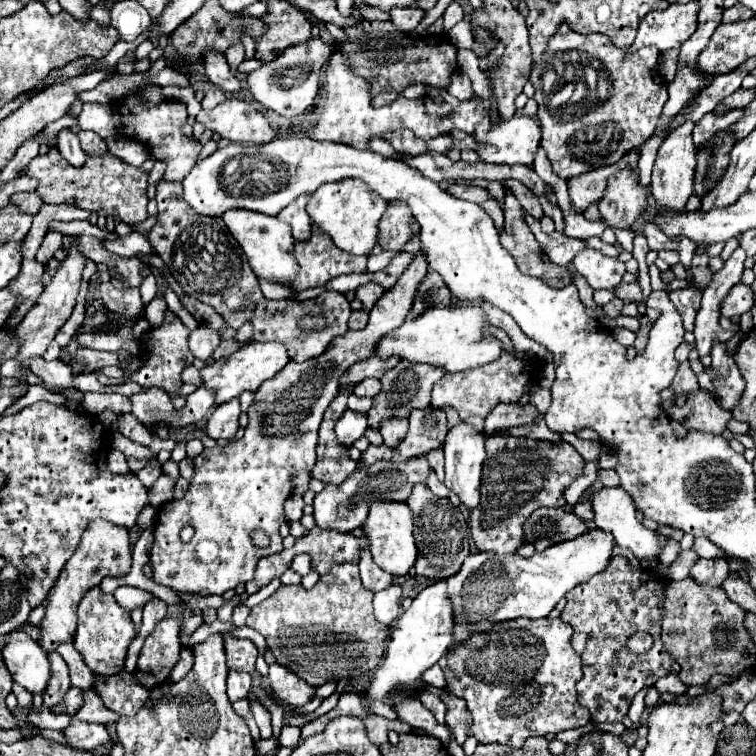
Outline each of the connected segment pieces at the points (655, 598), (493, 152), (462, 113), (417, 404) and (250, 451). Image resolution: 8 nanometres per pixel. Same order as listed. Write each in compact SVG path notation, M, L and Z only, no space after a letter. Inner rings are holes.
M615 556L603 574L595 576L595 580L577 584L573 590L569 590L569 594L565 594L567 604L559 618L573 626L575 632L591 636L581 654L583 678L577 682L579 702L589 708L591 720L621 722L627 716L631 700L639 690L653 686L657 678L665 674L679 674L681 666L673 662L673 656L663 648L661 642L661 600L665 598L665 582L669 582L669 576L657 572L649 574L647 570L635 570L625 556ZM597 578L607 584L597 582ZM635 632L647 632L653 636L653 648L649 652L629 652L627 640Z
M521 114L521 116L513 116L511 120L491 126L491 130L483 142L479 142L475 136L467 136L463 140L453 138L453 142L447 150L459 150L459 152L473 150L473 152L477 152L477 156L483 162L491 162L491 164L531 164L535 158L535 152L539 148L539 140L541 140L541 128L539 128L537 120Z
M333 54L331 62L327 66L327 100L323 110L319 112L319 122L317 126L309 132L311 138L315 140L325 140L325 142L339 142L353 146L357 150L369 148L369 138L379 136L383 138L385 132L389 130L399 130L399 128L409 128L415 132L417 138L431 140L439 134L447 134L451 130L463 130L467 134L473 134L477 124L483 120L485 110L475 104L475 102L461 102L459 106L447 104L447 102L433 102L431 98L417 98L417 100L407 100L405 96L399 96L393 104L383 106L383 108L373 108L371 106L371 94L369 94L369 84L355 76L353 70L347 66L343 54Z
M399 362L393 370L385 372L385 376L381 378L383 388L373 398L373 408L367 412L369 428L379 430L381 428L381 422L387 420L387 418L409 418L409 412L413 408L427 408L431 404L431 388L443 376L445 376L443 370L435 370L435 368L425 366L425 364Z
M417 254L397 284L371 308L369 324L363 330L348 330L345 335L337 336L319 358L289 362L277 378L263 382L255 392L255 402L247 412L249 426L245 428L245 436L227 446L205 448L193 460L195 474L189 480L185 498L167 502L157 510L155 542L149 552L151 566L161 572L161 578L155 578L157 584L169 586L175 592L221 596L237 584L249 582L263 556L283 550L279 526L285 522L283 504L293 490L289 474L315 466L319 424L329 402L339 394L337 382L341 374L355 362L373 356L373 342L405 322L415 290L425 274L425 258ZM159 512L167 512L167 520L159 520ZM183 526L193 526L195 530L189 542L181 542L179 538ZM253 528L267 532L271 538L267 548L261 550L251 544L249 534Z

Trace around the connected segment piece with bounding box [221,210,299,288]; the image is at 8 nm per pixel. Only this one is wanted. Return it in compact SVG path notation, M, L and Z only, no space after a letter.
M227 210L221 220L225 222L233 238L239 242L255 276L271 284L281 284L289 288L289 284L293 282L293 278L297 278L299 272L299 264L293 256L293 236L289 226L277 218L269 218L267 214L257 214L251 210Z

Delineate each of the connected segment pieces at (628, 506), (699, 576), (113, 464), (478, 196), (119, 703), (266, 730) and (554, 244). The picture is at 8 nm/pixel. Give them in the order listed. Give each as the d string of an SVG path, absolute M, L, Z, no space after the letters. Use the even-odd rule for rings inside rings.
M601 488L591 496L591 510L593 510L593 522L601 530L609 530L615 536L615 542L619 546L629 548L637 560L655 560L657 558L657 534L649 528L645 528L635 518L635 504L633 498L621 490L621 488Z
M717 558L717 562L713 560L697 560L697 564L691 568L691 578L699 584L707 584L707 586L721 586L721 582L729 576L729 566L725 566L723 558Z
M115 448L107 456L107 464L109 464L109 470L113 470L115 474L127 474L129 472L125 456L119 450L115 450Z
M453 182L447 192L453 194L453 196L457 196L457 198L471 200L471 202L475 202L475 204L483 204L483 202L487 202L487 200L493 200L493 196L489 194L489 190L485 190L485 188L481 188L481 186L461 186L461 184L455 184L455 182Z
M115 674L113 678L95 676L95 688L103 704L121 716L137 714L137 710L141 710L141 706L145 706L149 698L149 692L135 684L133 674L127 674L127 676Z
M251 702L251 714L257 720L257 726L261 730L261 738L271 738L271 714L259 704L259 702Z
M523 214L523 220L531 228L531 232L535 234L537 242L541 244L541 248L549 256L549 260L559 266L567 266L575 258L575 254L585 248L585 242L581 242L577 238L569 238L561 232L553 232L551 236L543 234L539 220L535 220L531 214Z

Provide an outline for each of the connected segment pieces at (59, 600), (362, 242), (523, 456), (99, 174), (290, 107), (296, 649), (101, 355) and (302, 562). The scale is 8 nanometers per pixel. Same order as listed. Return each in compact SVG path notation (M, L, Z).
M95 520L87 526L85 534L81 536L81 542L75 550L75 554L69 558L65 568L61 570L55 586L49 592L47 598L47 612L39 626L41 636L39 644L41 648L51 654L57 650L59 644L71 642L77 630L77 604L85 596L85 592L93 586L97 586L105 576L121 578L129 574L131 570L131 548L129 548L129 530L123 526L117 526L107 520Z
M341 180L321 186L317 194L311 194L307 204L307 214L311 222L321 228L337 248L355 254L355 256L369 256L373 246L377 244L377 224L387 208L387 202L379 198L365 182L361 180Z
M487 436L485 452L487 458L483 462L483 478L481 478L481 506L471 510L471 518L469 518L471 536L481 552L485 550L495 554L513 554L525 542L523 538L525 518L529 518L537 508L549 506L549 508L571 510L563 494L567 486L581 476L585 460L567 442L543 442L543 440L513 438L513 436Z
M51 148L47 154L29 162L27 176L39 180L37 194L41 194L45 204L75 204L91 212L99 212L103 208L107 216L119 216L125 224L137 224L147 218L147 174L121 162L113 154L87 158L81 170L73 170L73 166L61 158L59 150Z
M311 38L305 44L289 46L279 58L275 58L273 62L265 62L261 68L247 76L249 92L267 110L273 110L287 118L295 118L311 108L319 90L319 70L329 60L329 56L331 48L323 44L321 38Z
M339 564L339 566L333 566L333 568L329 570L329 574L321 576L319 582L317 582L311 590L305 590L303 586L285 586L285 584L281 584L279 590L273 592L267 600L263 600L259 606L251 608L251 614L249 614L249 618L247 618L247 626L253 628L253 630L257 630L259 634L263 634L265 640L267 640L267 646L269 646L269 650L273 652L273 656L277 658L277 662L279 662L281 666L285 666L287 670L291 670L293 674L297 674L297 676L299 676L301 680L305 680L309 686L321 686L321 684L325 684L325 682L345 682L345 680L353 684L353 682L359 680L359 678L371 678L371 676L373 676L373 672L377 670L377 666L379 666L381 660L383 660L385 642L387 642L387 638L389 638L389 626L385 626L385 624L381 624L381 622L375 620L375 616L373 616L373 604L371 604L371 602L373 602L373 592L363 588L357 566L355 566L355 564Z
M81 348L77 352L77 360L83 360L87 364L85 372L93 372L95 368L105 368L105 366L119 366L119 356L115 352L99 352L89 348Z
M299 554L299 556L293 560L291 568L293 568L295 572L299 572L301 576L309 574L309 570L311 570L311 556L309 556L309 554Z

